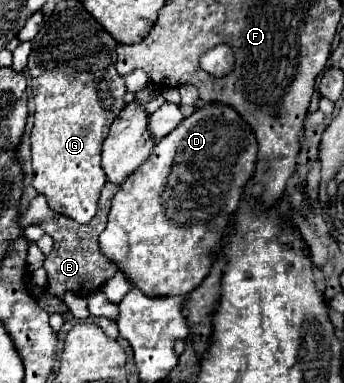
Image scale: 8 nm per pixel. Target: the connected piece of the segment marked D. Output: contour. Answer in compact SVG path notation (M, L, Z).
M204 104L164 136L150 158L132 172L112 198L106 230L100 234L100 248L112 258L126 278L148 296L188 296L202 284L216 260L216 250L236 214L244 188L256 168L258 142L248 122L226 104Z

